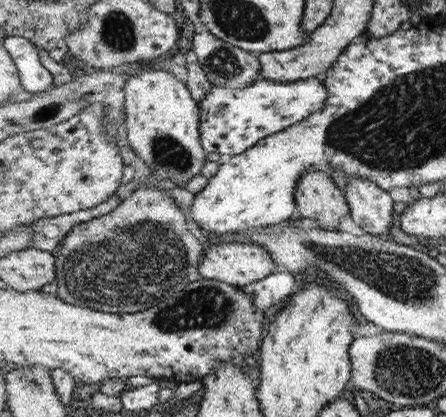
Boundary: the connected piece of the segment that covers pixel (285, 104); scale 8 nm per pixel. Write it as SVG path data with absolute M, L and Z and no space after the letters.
M316 77L289 83L260 78L254 85L242 89L213 89L200 101L201 142L207 153L218 152L236 156L252 148L262 138L304 121L320 111L329 98L329 91Z

